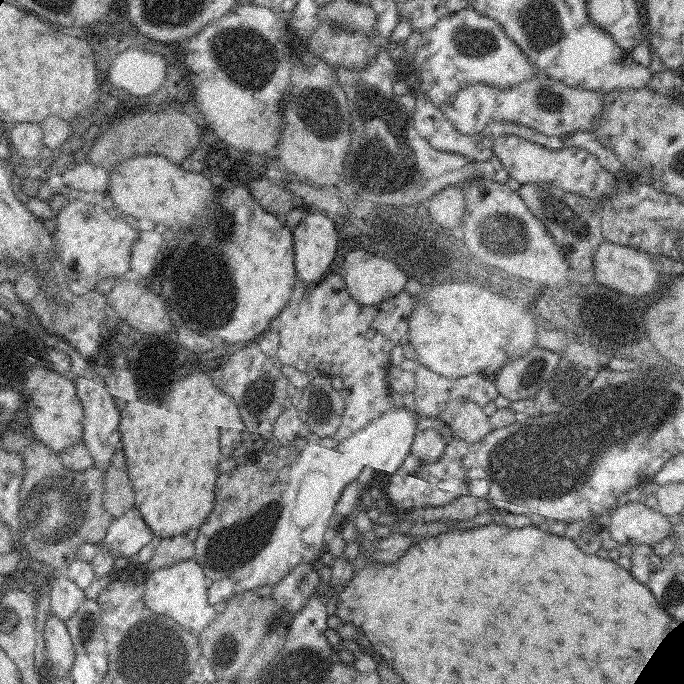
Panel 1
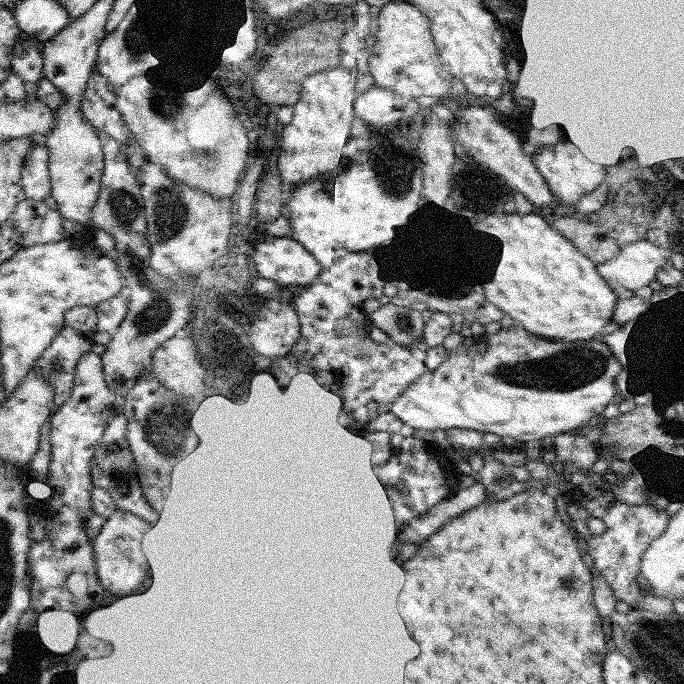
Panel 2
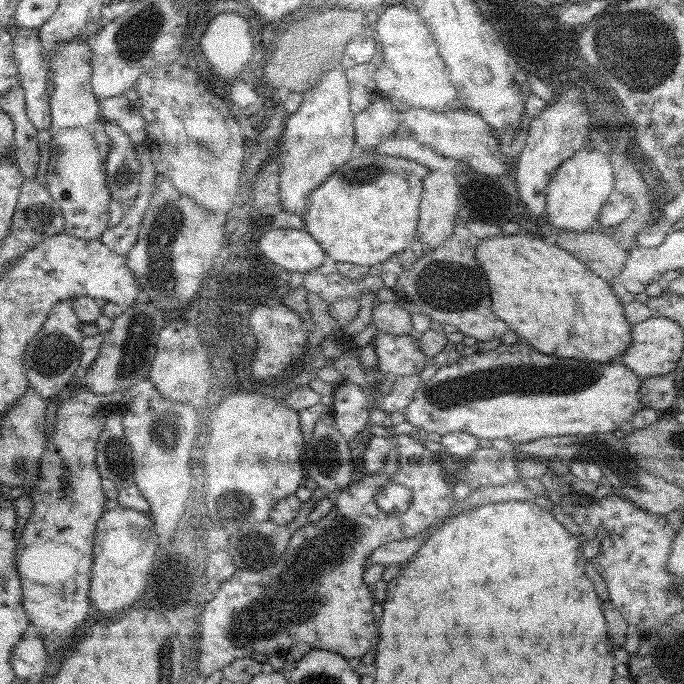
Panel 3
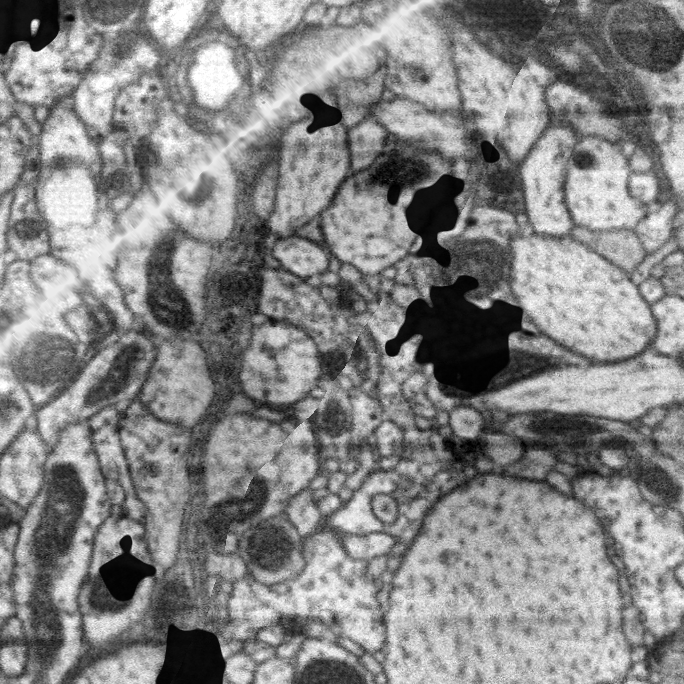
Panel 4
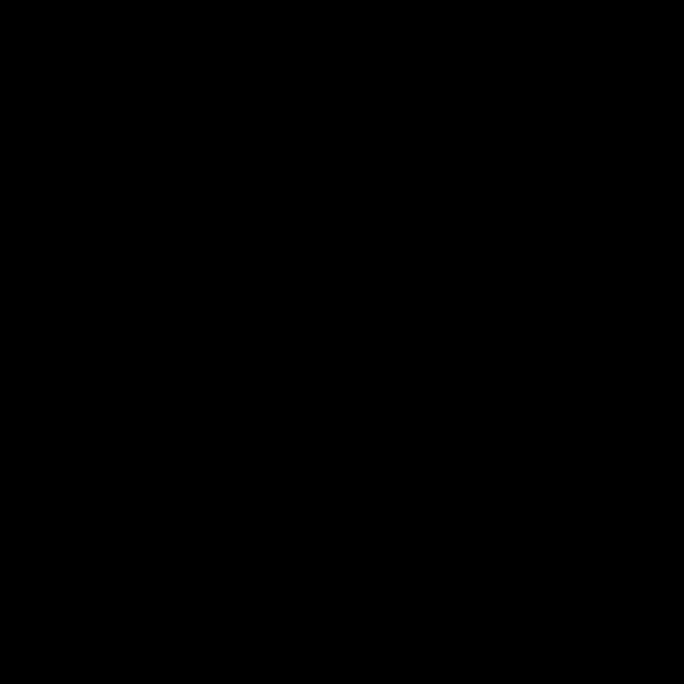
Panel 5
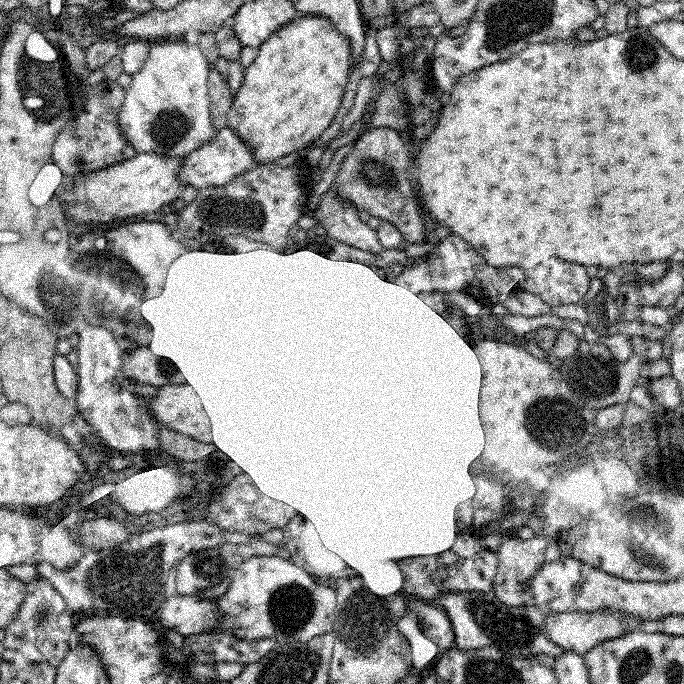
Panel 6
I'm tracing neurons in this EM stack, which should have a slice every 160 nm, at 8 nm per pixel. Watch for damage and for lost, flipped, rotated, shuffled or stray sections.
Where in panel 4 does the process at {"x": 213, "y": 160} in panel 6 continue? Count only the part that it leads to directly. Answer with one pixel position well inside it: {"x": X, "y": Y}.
{"x": 543, "y": 175}

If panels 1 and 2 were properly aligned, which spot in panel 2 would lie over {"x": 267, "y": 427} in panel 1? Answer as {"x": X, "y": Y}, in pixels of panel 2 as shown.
{"x": 458, "y": 302}

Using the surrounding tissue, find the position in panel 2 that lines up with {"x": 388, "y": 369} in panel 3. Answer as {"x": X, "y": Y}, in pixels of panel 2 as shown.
{"x": 388, "y": 358}

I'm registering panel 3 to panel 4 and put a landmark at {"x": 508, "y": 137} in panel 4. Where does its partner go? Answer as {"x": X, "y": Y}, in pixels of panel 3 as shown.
{"x": 497, "y": 152}

